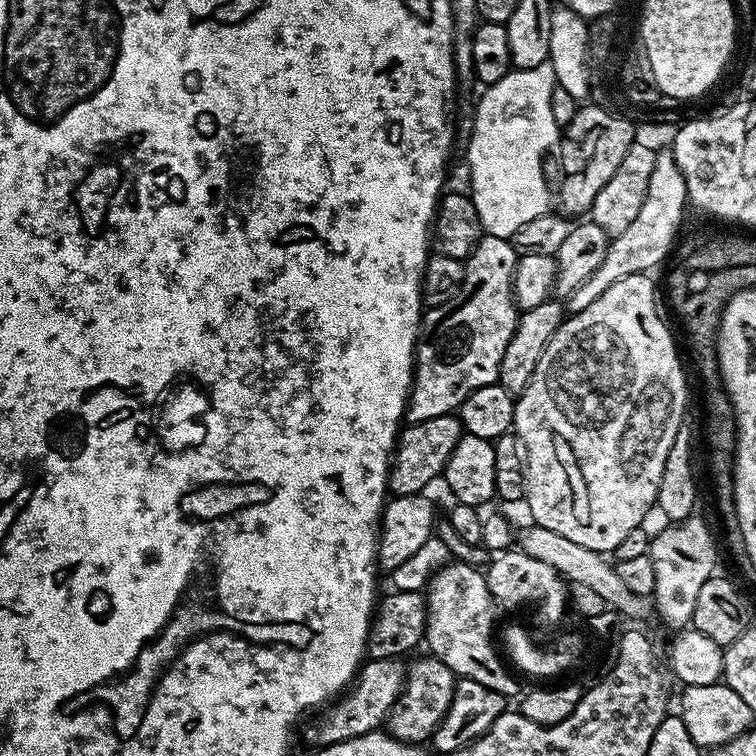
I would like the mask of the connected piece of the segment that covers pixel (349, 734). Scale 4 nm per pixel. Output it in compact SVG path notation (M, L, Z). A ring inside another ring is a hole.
M403 659L368 660L357 672L356 679L352 681L346 694L319 713L321 716L316 720L315 743L320 746L337 744L377 731L387 721L393 706L396 705L396 699L404 691L405 679L406 664Z

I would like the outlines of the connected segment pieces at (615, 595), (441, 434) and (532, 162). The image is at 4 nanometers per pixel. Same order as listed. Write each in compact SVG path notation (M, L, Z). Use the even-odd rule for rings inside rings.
M535 526L529 529L521 540L519 537L518 544L522 551L530 554L530 558L539 558L540 561L554 566L568 584L591 586L604 599L605 605L619 612L621 617L644 616L650 612L649 601L643 596L634 594L634 590L626 587L626 582L622 582L620 577L619 567L605 553L586 550L586 546L578 546L578 542L570 542L570 538L562 538L562 534L554 534L554 530Z
M456 414L430 418L417 424L408 422L401 427L395 449L392 454L392 467L388 470L388 491L392 496L419 496L425 491L431 480L439 481L444 474L454 446L458 446L461 436L465 435Z
M550 63L512 68L498 82L483 89L472 120L472 145L468 148L468 176L472 179L470 195L478 210L480 227L487 235L503 240L511 238L526 222L549 215L548 180L544 177L544 155L558 140L554 114L550 110L550 94L557 87L554 66Z

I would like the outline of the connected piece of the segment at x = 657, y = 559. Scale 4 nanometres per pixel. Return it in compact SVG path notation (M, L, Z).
M700 514L687 516L685 520L669 523L660 533L651 537L648 555L654 562L654 612L657 612L672 630L680 630L691 621L694 601L702 591L702 585L717 571L716 540Z

